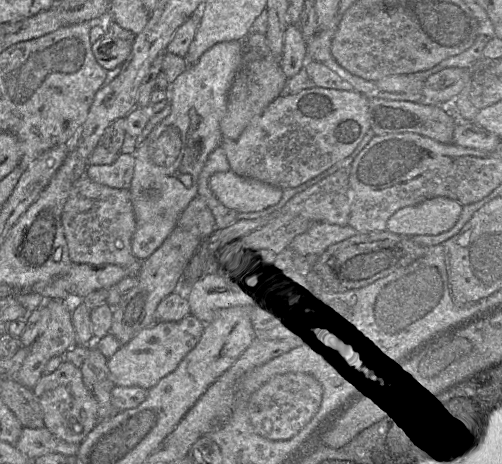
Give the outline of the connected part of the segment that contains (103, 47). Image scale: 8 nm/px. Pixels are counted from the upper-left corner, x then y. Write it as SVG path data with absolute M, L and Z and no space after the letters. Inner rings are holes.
M105 32L92 44L92 51L97 62L106 70L113 70L123 64L132 51L133 41L121 39Z

